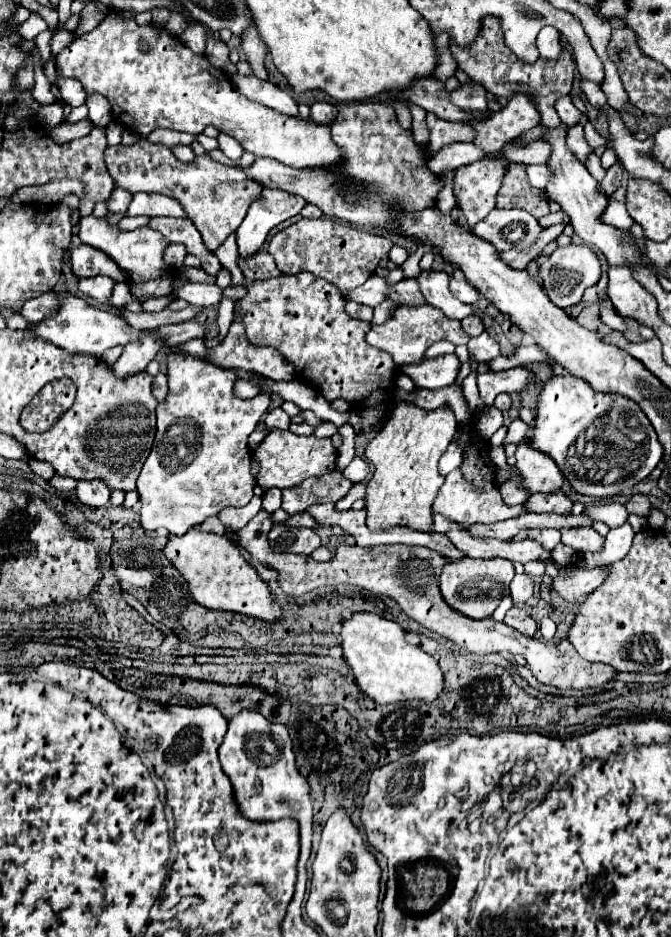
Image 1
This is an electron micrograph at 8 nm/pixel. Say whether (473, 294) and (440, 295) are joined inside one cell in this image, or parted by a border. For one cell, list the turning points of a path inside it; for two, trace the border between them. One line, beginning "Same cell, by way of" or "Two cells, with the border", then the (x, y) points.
Two cells, with the border (450, 278), (449, 289), (451, 290), (451, 293), (457, 299), (459, 299), (459, 301), (462, 301), (463, 303), (468, 303), (469, 305), (473, 306)

